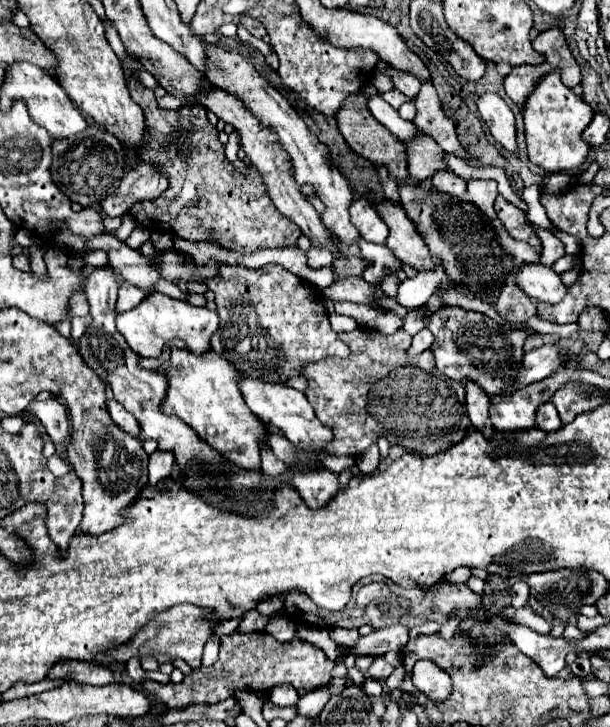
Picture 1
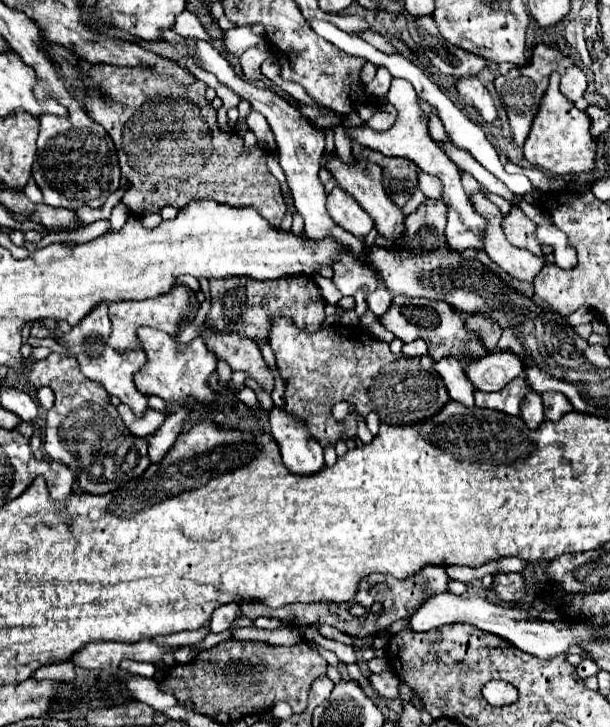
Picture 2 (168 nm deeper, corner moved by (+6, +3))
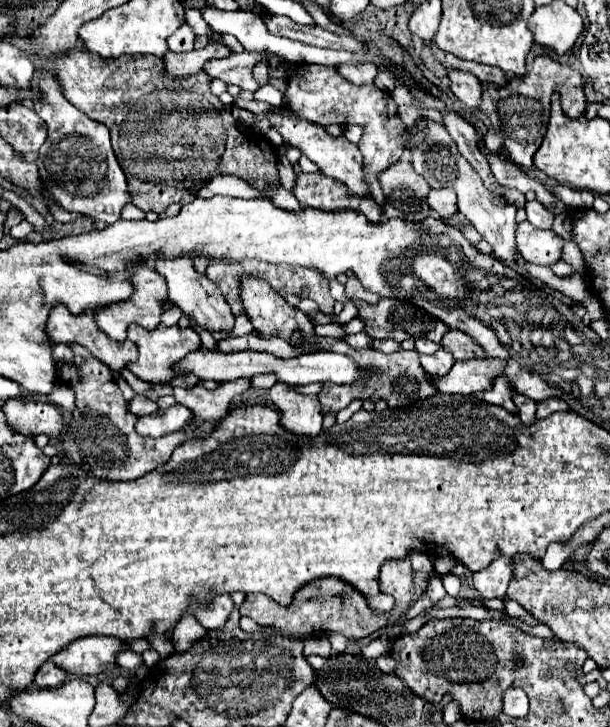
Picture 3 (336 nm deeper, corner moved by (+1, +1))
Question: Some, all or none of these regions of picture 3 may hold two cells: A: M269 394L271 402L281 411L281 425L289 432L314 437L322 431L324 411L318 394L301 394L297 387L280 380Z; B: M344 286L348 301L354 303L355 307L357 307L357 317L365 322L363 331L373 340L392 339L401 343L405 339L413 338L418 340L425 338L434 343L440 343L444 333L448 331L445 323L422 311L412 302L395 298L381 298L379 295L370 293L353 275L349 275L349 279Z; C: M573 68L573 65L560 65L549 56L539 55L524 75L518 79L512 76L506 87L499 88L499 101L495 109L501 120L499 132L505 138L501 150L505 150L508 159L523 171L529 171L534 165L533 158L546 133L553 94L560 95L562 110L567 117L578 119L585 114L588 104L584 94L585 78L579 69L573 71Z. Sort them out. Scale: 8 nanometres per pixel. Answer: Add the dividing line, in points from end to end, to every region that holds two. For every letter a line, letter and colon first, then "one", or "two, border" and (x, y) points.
A: one
B: two, border (348, 298), (358, 298), (367, 303), (373, 303), (382, 298)
C: one

